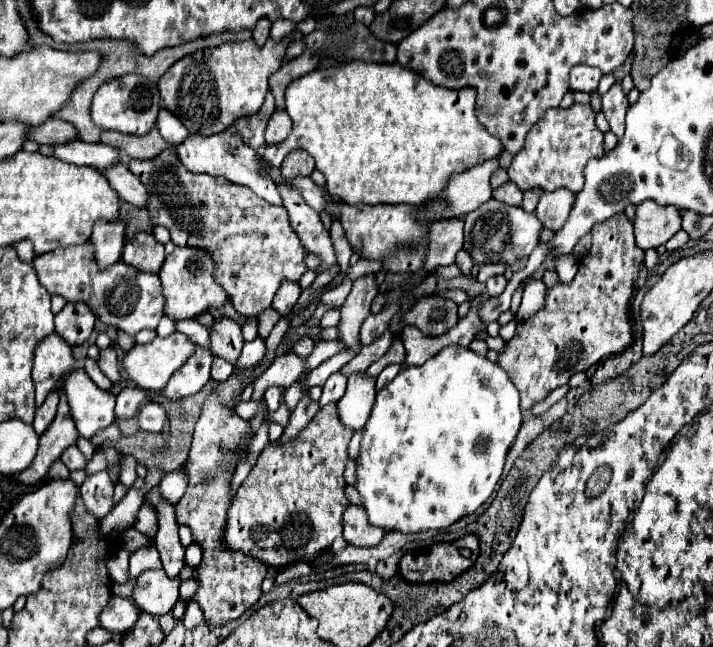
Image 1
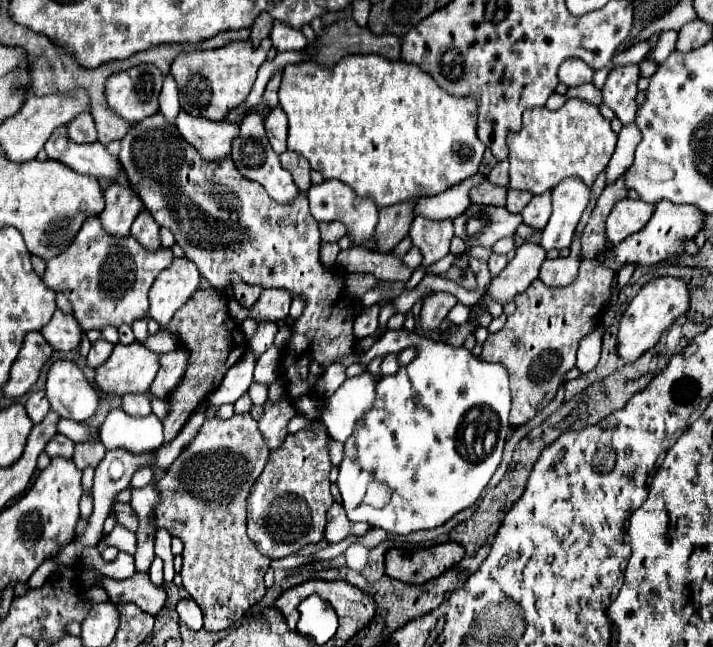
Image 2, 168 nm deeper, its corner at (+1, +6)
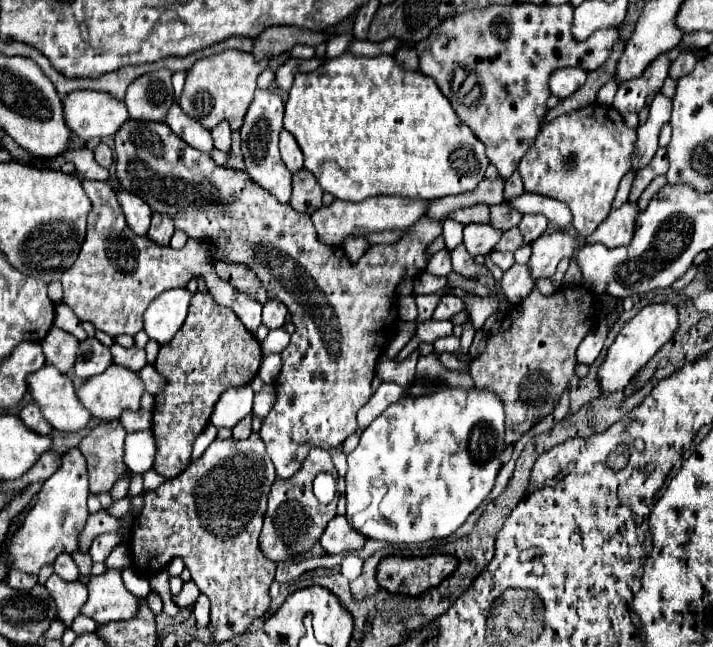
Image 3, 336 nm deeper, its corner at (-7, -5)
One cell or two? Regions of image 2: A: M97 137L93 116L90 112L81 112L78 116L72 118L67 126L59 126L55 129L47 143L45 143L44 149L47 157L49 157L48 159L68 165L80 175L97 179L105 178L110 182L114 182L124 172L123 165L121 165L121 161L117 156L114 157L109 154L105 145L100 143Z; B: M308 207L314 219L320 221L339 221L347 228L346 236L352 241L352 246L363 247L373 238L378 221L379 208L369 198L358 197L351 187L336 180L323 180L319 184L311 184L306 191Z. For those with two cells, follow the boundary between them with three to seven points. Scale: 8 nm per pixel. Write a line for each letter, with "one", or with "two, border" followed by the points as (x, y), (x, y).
A: two, border (66, 126), (66, 134), (74, 142), (85, 143), (97, 140)
B: one

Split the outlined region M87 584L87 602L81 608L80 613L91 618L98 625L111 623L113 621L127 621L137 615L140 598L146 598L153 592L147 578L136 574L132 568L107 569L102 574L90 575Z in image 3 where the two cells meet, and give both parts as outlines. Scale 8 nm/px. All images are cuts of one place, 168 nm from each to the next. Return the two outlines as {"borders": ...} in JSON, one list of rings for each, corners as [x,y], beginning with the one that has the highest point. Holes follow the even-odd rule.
{"borders":[[[[121,568],[121,578],[123,578],[123,584],[125,588],[136,595],[138,598],[146,598],[147,595],[153,592],[150,582],[147,578],[141,577],[136,574],[132,568]]],[[[107,569],[102,574],[90,575],[87,602],[80,613],[98,625],[113,621],[127,621],[137,615],[140,598],[131,594],[121,578],[121,569]]]]}

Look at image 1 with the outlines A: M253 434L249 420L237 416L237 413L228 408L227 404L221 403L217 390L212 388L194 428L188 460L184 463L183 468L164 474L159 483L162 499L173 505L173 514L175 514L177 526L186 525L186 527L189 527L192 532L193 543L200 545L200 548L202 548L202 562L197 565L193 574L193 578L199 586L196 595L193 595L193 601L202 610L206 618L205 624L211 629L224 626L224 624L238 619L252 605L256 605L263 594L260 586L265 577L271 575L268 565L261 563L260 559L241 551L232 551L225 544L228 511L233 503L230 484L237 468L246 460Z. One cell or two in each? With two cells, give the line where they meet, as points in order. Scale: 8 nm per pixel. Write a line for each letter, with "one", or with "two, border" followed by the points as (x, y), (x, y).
A: two, border (183, 467), (186, 475), (185, 491), (173, 505)

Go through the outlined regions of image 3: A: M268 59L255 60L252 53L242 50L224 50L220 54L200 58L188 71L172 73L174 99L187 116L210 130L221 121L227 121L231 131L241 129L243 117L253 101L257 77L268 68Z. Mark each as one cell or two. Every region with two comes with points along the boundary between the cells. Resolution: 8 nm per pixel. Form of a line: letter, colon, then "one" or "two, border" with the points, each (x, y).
A: two, border (187, 71), (183, 86), (177, 100)

